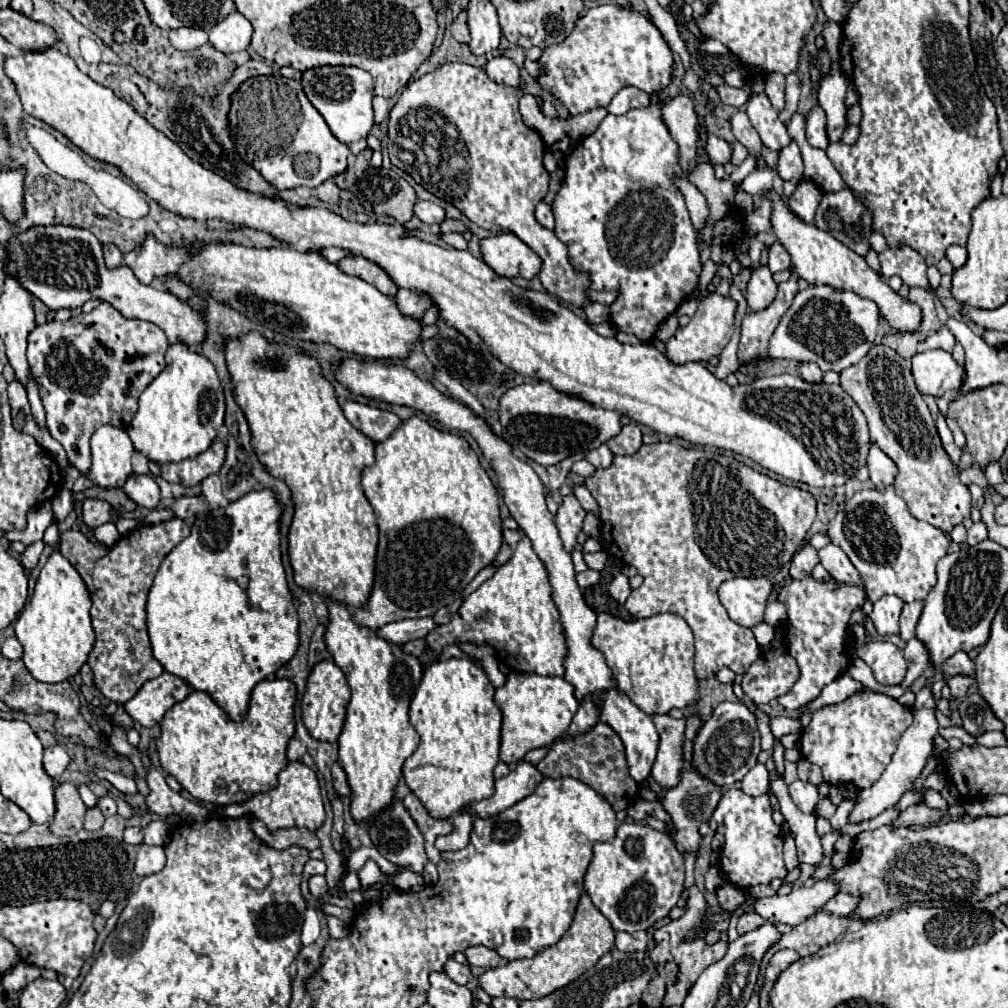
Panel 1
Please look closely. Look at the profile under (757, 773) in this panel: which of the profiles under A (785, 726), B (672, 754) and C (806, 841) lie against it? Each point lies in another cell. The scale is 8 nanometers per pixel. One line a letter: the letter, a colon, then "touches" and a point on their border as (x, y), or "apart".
A: apart
B: apart
C: touches (768, 777)

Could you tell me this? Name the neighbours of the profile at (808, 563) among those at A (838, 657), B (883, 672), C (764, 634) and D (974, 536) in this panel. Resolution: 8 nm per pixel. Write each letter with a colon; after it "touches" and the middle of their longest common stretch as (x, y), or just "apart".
A: touches (801, 578)
B: apart
C: apart
D: apart

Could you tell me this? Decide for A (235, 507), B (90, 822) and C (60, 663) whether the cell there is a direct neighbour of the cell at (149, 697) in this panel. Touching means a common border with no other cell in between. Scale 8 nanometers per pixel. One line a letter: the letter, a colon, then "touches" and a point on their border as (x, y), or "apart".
A: touches (179, 678)
B: apart
C: apart

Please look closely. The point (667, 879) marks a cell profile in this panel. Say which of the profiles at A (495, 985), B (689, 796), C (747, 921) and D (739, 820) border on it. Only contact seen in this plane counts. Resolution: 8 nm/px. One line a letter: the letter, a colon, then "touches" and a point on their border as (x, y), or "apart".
A: touches (599, 910)
B: touches (676, 846)
C: apart
D: apart

